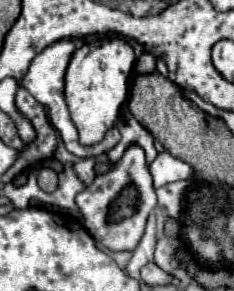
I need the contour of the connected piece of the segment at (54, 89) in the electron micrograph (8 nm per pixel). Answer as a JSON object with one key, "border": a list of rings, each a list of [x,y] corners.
{"border":[[[60,40],[60,42],[52,44],[52,46],[48,46],[46,50],[42,50],[42,52],[32,60],[30,70],[28,70],[28,74],[24,76],[24,80],[22,80],[22,86],[46,108],[48,118],[50,118],[50,122],[54,124],[54,128],[58,130],[58,134],[60,134],[64,146],[68,148],[68,152],[72,152],[72,154],[76,154],[76,156],[80,156],[80,158],[100,156],[100,154],[108,152],[110,148],[114,148],[114,146],[120,142],[120,132],[118,132],[116,128],[108,130],[106,136],[104,136],[104,140],[98,142],[98,144],[94,144],[94,146],[82,146],[82,144],[78,142],[78,132],[76,132],[76,126],[74,126],[72,120],[70,120],[68,106],[66,106],[66,100],[64,100],[64,74],[66,74],[66,68],[68,68],[68,62],[70,62],[74,50],[76,50],[76,46],[74,46],[72,40]]]}

